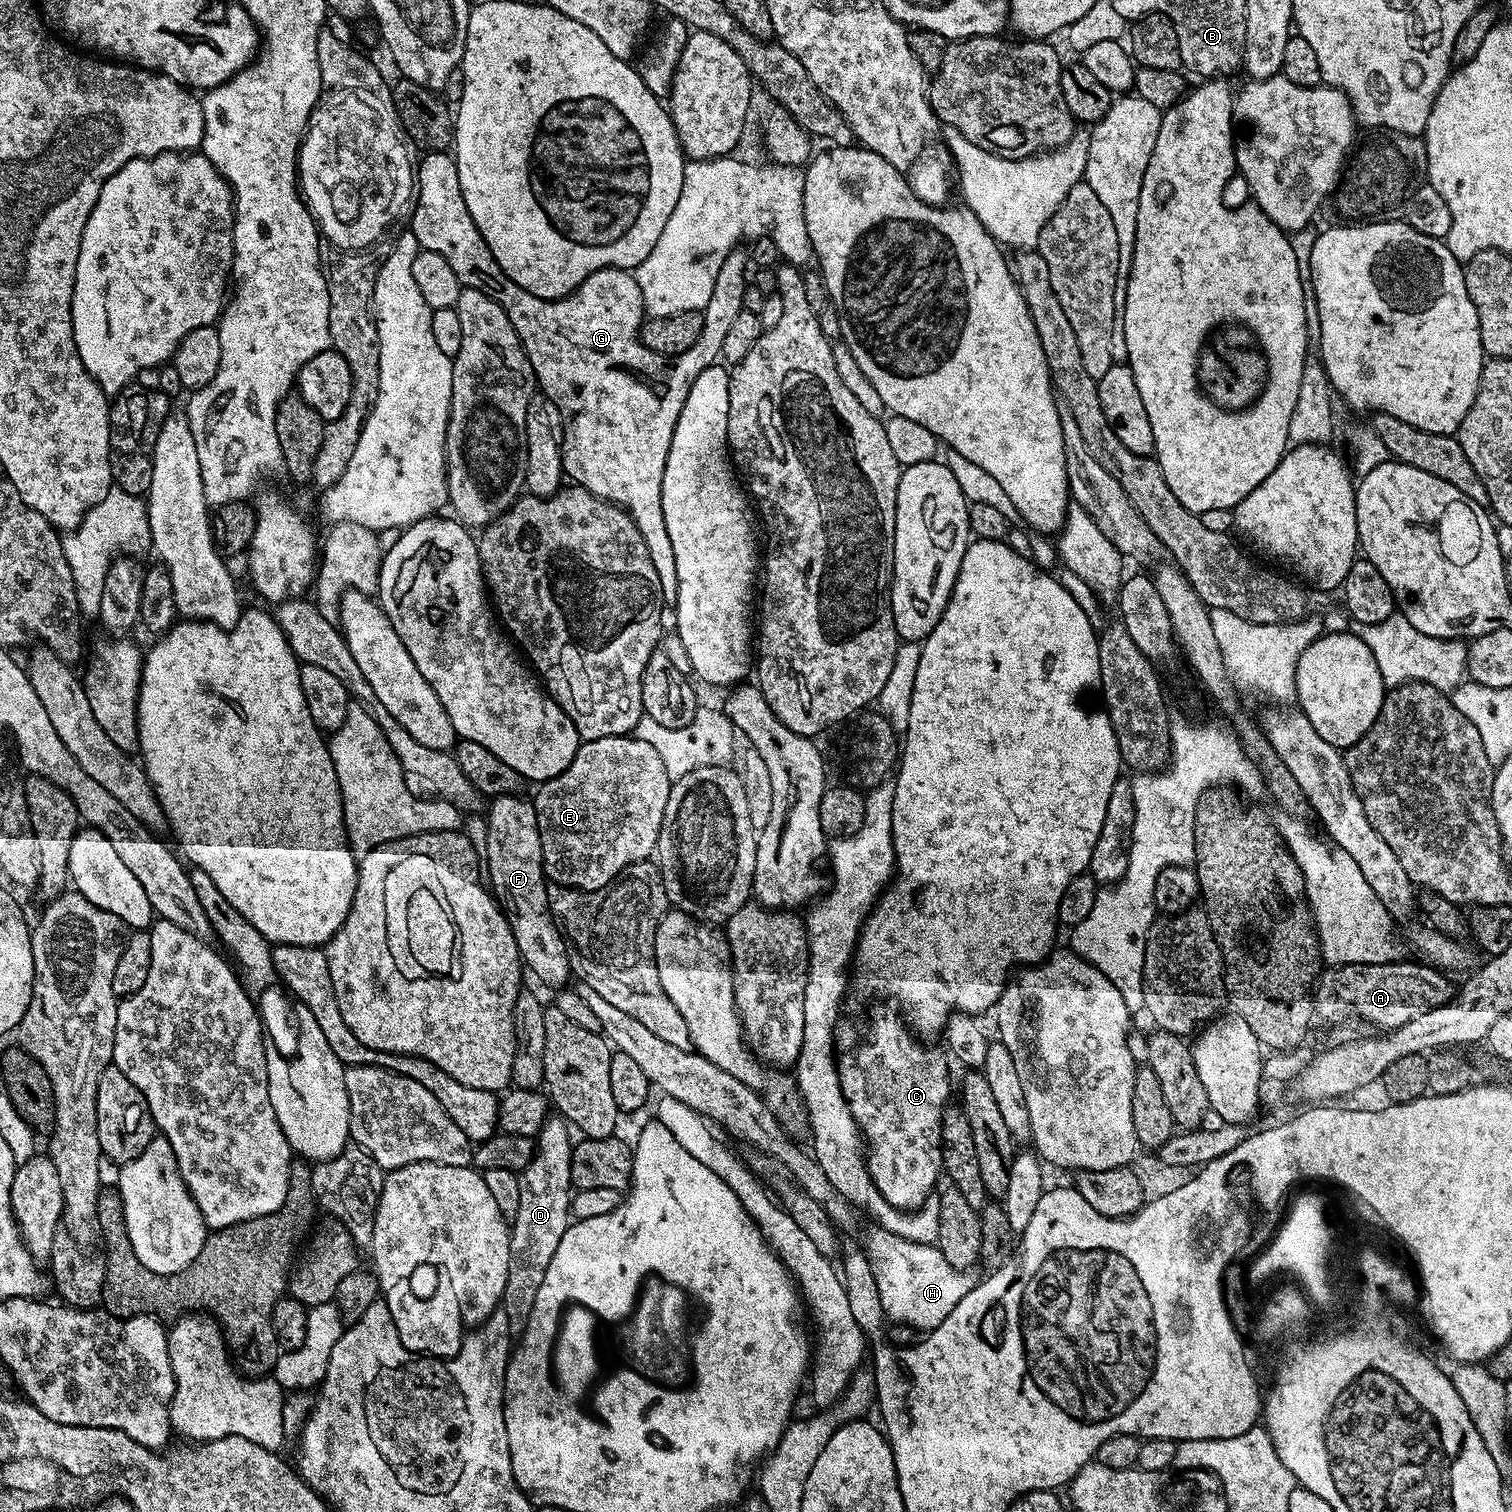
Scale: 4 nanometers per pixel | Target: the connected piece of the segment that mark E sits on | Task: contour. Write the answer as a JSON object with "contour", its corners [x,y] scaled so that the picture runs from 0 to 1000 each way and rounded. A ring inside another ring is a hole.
{"contour":[[[418,485],[386,490],[377,507],[372,512],[359,517],[352,526],[360,580],[370,587],[394,590],[416,572],[431,568],[445,518],[435,496],[430,491]]]}

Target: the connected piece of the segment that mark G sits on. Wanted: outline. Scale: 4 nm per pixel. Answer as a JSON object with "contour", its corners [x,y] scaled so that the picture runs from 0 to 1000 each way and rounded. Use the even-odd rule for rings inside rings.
{"contour":[[[281,101],[277,104],[278,106],[276,106],[276,113],[274,116],[275,125],[271,153],[276,157],[280,166],[292,168],[292,171],[298,173],[298,177],[300,178],[300,181],[303,181],[306,190],[319,192],[321,197],[327,197],[327,200],[329,200],[329,202],[335,205],[335,210],[337,210],[337,216],[340,216],[347,233],[349,235],[356,259],[365,264],[373,277],[372,296],[375,317],[379,321],[385,322],[394,328],[397,328],[404,333],[409,333],[416,339],[427,358],[427,364],[430,364],[430,372],[433,372],[433,377],[435,377],[440,397],[446,397],[448,393],[448,377],[446,375],[443,353],[440,353],[440,343],[438,343],[438,313],[440,311],[440,303],[443,300],[446,282],[448,279],[448,274],[451,274],[454,261],[456,261],[456,255],[459,255],[459,250],[462,250],[464,245],[477,237],[478,226],[485,214],[485,210],[488,210],[488,208],[492,206],[493,181],[496,177],[495,167],[485,165],[480,171],[479,179],[474,185],[473,196],[465,204],[466,218],[462,226],[459,226],[456,231],[448,235],[436,235],[423,225],[423,215],[427,207],[422,187],[416,178],[396,179],[390,181],[388,187],[383,188],[380,193],[370,198],[359,198],[345,192],[345,189],[340,187],[333,181],[332,176],[329,176],[327,168],[324,168],[324,163],[321,163],[319,155],[316,155],[316,149],[313,149],[311,139],[308,139],[306,123],[303,123],[301,105],[296,101]]]}

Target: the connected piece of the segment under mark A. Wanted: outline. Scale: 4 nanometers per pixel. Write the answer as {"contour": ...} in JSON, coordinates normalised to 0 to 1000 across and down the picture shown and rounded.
{"contour":[[[927,634],[919,638],[887,638],[881,639],[872,646],[869,653],[869,669],[878,677],[884,677],[891,672],[897,672],[905,677],[913,680],[910,681],[920,681],[927,680],[933,673],[938,673],[938,671],[943,671],[946,668],[957,664],[962,658],[962,651],[957,648],[953,641],[944,636],[936,638],[934,635]]]}

